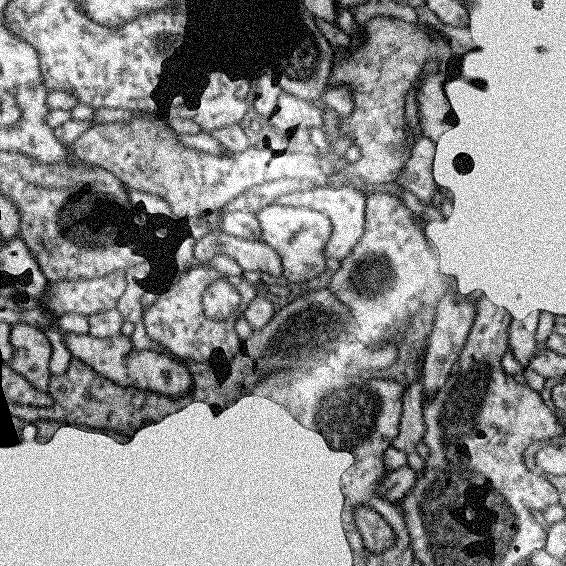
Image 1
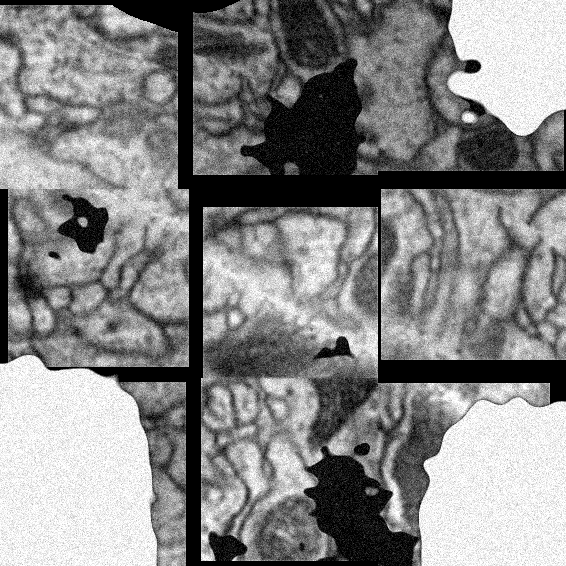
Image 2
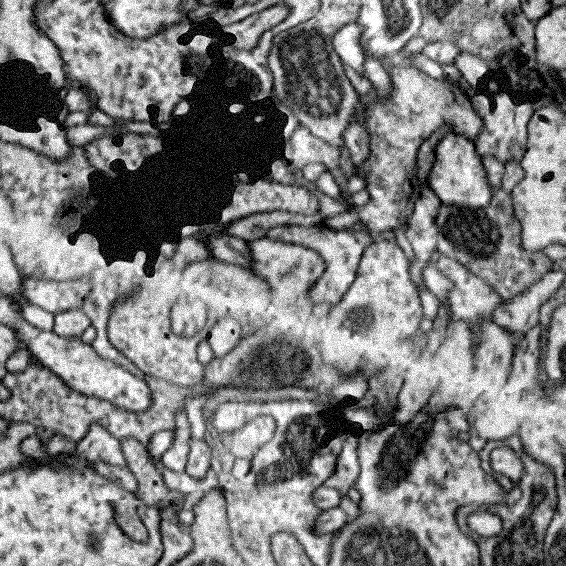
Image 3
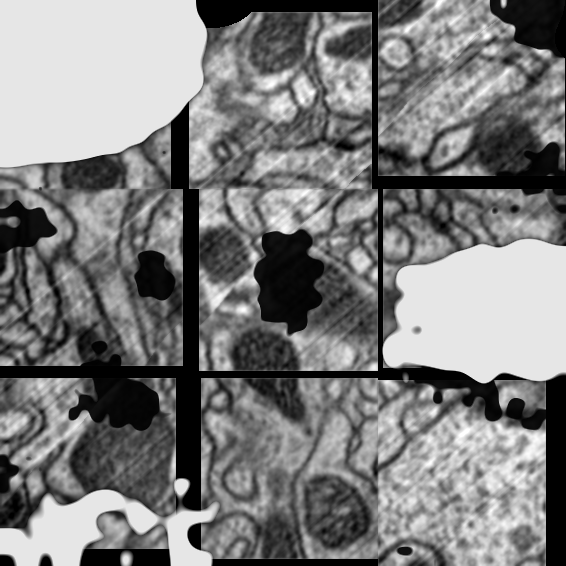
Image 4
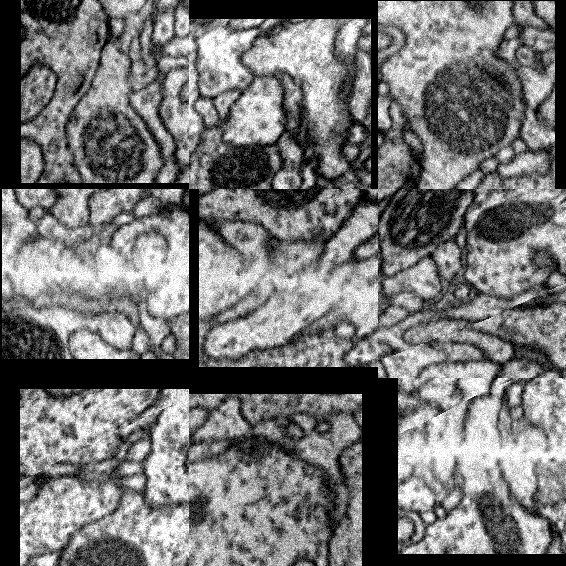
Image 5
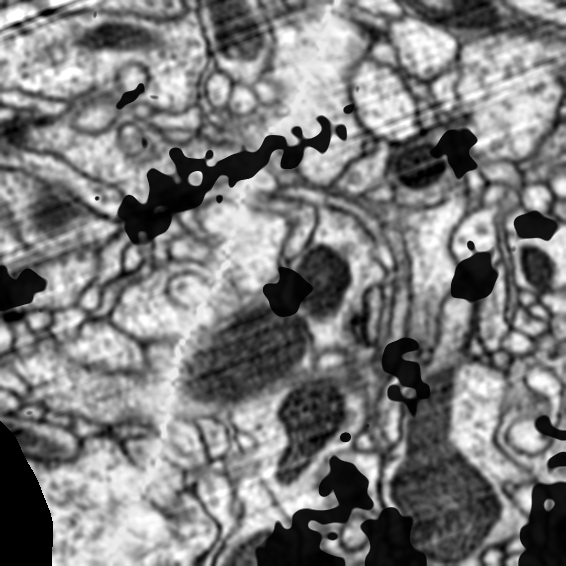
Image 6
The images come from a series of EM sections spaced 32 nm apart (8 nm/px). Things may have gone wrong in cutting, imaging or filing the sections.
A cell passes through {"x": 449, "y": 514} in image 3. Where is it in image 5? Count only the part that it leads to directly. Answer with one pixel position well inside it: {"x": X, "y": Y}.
{"x": 464, "y": 104}

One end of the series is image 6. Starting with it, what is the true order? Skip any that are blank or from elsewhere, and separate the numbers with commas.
6, 2, 4, 1, 3, 5

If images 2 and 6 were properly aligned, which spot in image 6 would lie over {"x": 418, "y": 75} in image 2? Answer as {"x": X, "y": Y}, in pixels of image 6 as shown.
{"x": 343, "y": 91}

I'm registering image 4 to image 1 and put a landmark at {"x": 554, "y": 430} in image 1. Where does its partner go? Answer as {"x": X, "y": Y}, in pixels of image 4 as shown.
{"x": 9, "y": 395}

